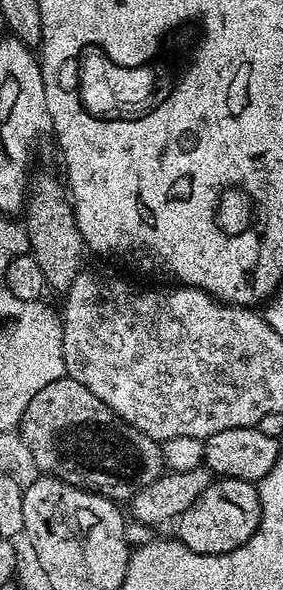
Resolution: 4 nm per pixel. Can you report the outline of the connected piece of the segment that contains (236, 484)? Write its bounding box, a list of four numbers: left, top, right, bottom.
[177,477,260,555]

